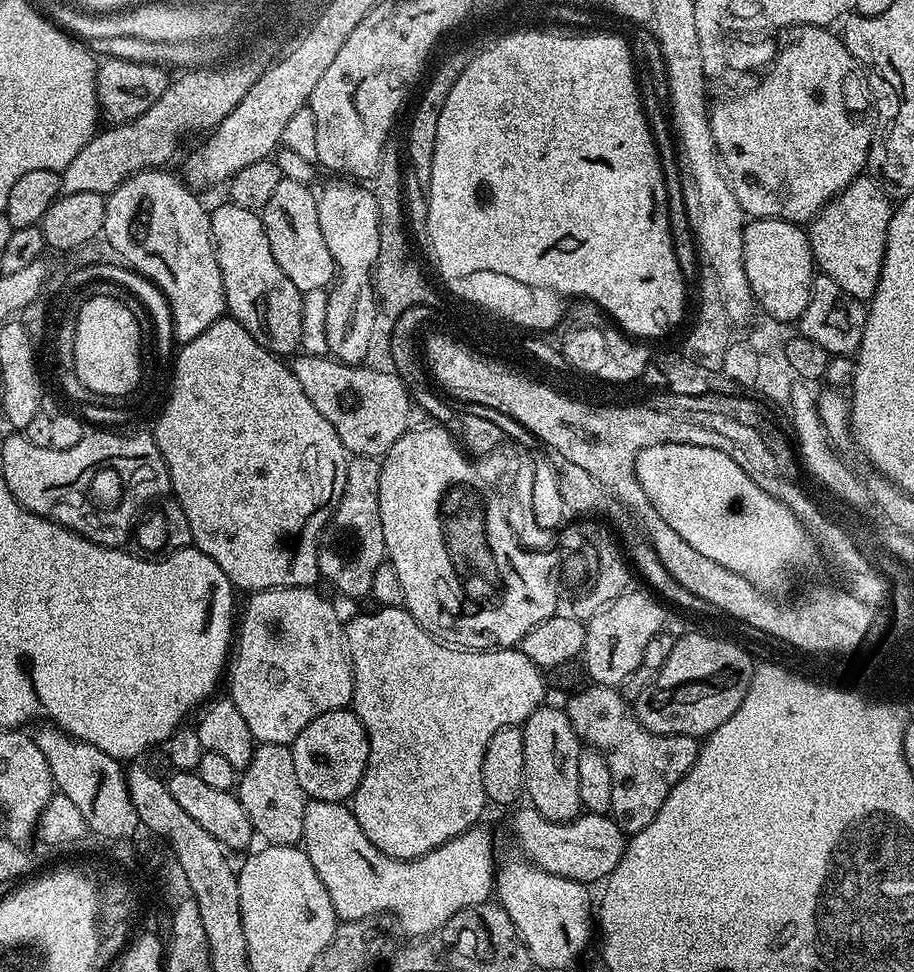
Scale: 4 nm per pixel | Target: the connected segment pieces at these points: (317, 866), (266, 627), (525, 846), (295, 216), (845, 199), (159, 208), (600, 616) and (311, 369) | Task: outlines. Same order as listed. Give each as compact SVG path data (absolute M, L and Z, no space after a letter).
M309 799L304 805L304 838L302 847L307 852L314 870L318 870L318 878L322 878L322 886L326 886L326 894L330 894L330 902L341 921L365 920L367 916L380 916L381 914L393 912L396 915L396 918L394 917L395 923L400 923L401 930L408 935L406 937L421 938L439 933L446 922L450 922L462 909L469 908L472 901L482 900L481 896L484 896L484 893L488 890L488 881L494 878L494 864L492 868L492 836L486 829L480 827L473 826L469 828L467 832L462 833L460 836L455 836L450 842L438 846L432 852L428 852L425 856L420 856L416 860L395 860L386 854L382 854L382 850L378 850L378 846L374 846L374 842L370 842L370 838L366 838L362 826L358 826L356 815L347 803L335 804L334 802Z
M269 588L247 598L244 617L238 620L234 655L226 672L227 695L238 706L238 714L246 718L253 740L260 744L291 745L318 714L351 705L352 661L346 647L346 628L342 620L340 624L335 606L312 588Z
M525 806L512 820L516 840L527 859L544 872L562 878L577 880L585 886L592 886L595 880L607 881L608 875L618 866L626 847L626 833L616 825L611 815L588 812L567 824L539 816L535 808Z
M282 178L262 213L266 238L270 238L270 254L274 254L274 262L282 266L282 274L286 274L302 294L327 289L337 275L334 258L330 250L326 250L326 238L322 238L322 226L318 226L318 196L312 190L307 184Z
M861 174L843 188L815 220L807 225L808 241L812 247L815 267L828 276L846 294L861 302L871 301L878 290L890 218L894 211L890 197L871 175Z
M149 170L146 172L139 172L134 174L128 180L123 180L114 191L109 192L106 197L106 218L104 219L104 230L102 233L103 239L108 239L108 244L121 256L123 263L127 265L129 269L135 270L145 279L151 280L160 288L161 294L163 294L168 301L168 306L172 311L173 320L173 334L175 339L179 341L181 345L188 344L194 338L198 338L198 334L202 334L215 320L221 319L225 315L226 305L224 302L224 287L222 286L222 274L220 273L220 267L216 261L216 252L212 248L212 231L210 230L210 212L204 204L199 200L197 193L193 189L189 188L184 183L183 179L179 175L171 176L168 170Z
M624 592L601 612L594 614L592 620L587 621L582 661L592 675L591 683L620 686L643 662L644 655L648 652L648 643L663 630L665 605L655 595L644 592Z
M307 354L297 355L290 367L294 378L298 378L298 386L306 390L306 398L314 402L314 410L334 426L338 438L352 456L383 458L413 423L414 401L395 371L375 372L369 366L341 364L327 355Z

